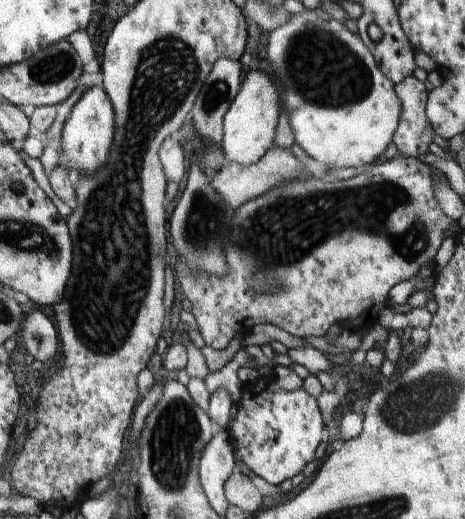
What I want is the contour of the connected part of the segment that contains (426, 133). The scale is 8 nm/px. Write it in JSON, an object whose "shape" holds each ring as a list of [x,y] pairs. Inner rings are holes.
{"shape":[[[413,75],[395,84],[395,92],[402,102],[402,109],[393,142],[400,155],[417,158],[428,152],[432,141],[438,141],[425,112],[429,92]]]}

